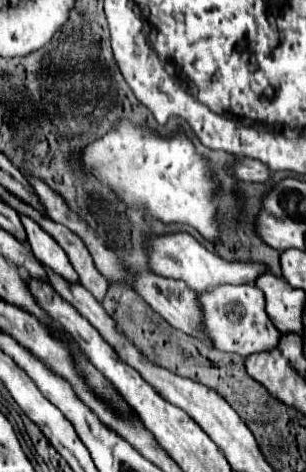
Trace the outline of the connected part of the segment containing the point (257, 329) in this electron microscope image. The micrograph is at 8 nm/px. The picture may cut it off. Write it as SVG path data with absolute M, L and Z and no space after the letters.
M224 284L224 286L218 286L210 292L204 292L200 296L200 304L202 304L204 318L206 318L204 330L218 350L234 352L240 356L250 356L250 354L274 350L278 346L278 340L282 334L278 332L278 328L272 324L270 316L266 314L264 294L256 286L252 286L252 284L246 284L246 286Z

